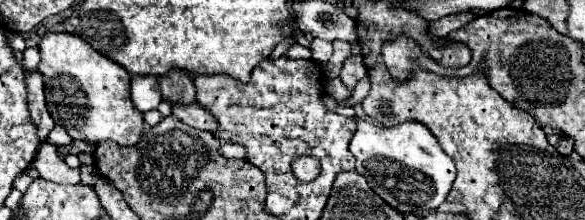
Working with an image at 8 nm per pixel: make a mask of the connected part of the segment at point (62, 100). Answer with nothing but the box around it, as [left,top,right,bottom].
[39,32,145,146]

